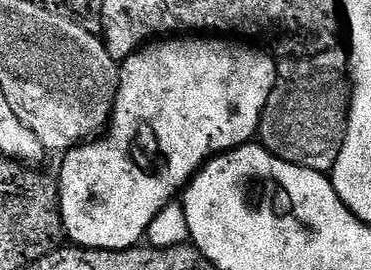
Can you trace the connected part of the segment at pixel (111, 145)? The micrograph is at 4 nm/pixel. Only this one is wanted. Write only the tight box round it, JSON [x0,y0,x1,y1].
[57,37,277,251]

